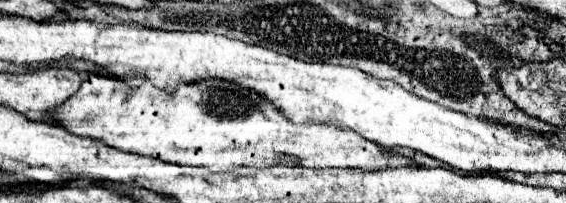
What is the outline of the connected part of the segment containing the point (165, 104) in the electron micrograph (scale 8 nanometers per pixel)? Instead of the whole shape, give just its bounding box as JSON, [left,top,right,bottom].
[55,73,417,173]

